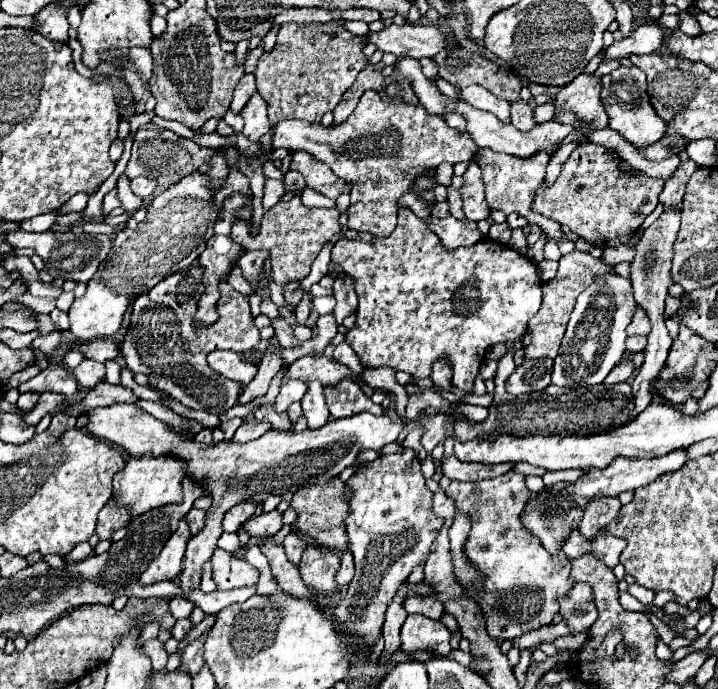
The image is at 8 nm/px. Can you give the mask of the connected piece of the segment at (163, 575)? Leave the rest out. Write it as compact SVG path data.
M182 519L176 533L166 541L162 553L140 575L140 583L150 585L150 583L160 583L160 581L172 581L182 569L182 557L184 557L188 539L190 539L190 531L188 531L186 521Z

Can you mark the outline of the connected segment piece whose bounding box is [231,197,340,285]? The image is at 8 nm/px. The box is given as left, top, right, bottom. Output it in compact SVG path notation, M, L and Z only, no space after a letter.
M296 197L286 203L278 203L270 211L266 211L258 235L252 237L249 234L249 223L241 220L232 227L231 237L247 251L257 249L268 251L272 255L272 277L278 285L284 285L288 281L302 281L310 273L310 265L324 247L324 243L330 241L340 231L338 217L340 211L336 207L334 209L306 207Z

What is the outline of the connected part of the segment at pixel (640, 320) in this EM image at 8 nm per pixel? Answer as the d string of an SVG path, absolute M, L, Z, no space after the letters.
M636 307L632 323L628 325L628 335L648 335L650 333L650 319L646 317L642 307Z

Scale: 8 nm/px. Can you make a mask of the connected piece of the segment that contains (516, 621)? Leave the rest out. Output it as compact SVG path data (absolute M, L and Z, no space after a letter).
M508 471L494 479L484 479L478 483L452 481L446 489L456 501L460 513L470 515L472 529L466 539L466 557L486 573L486 583L476 593L466 591L474 597L486 617L486 627L490 637L514 639L526 631L550 625L554 615L560 611L560 601L570 593L574 581L570 577L572 561L560 551L550 555L532 533L528 533L520 523L520 513L532 493L524 485L524 475L518 471Z

